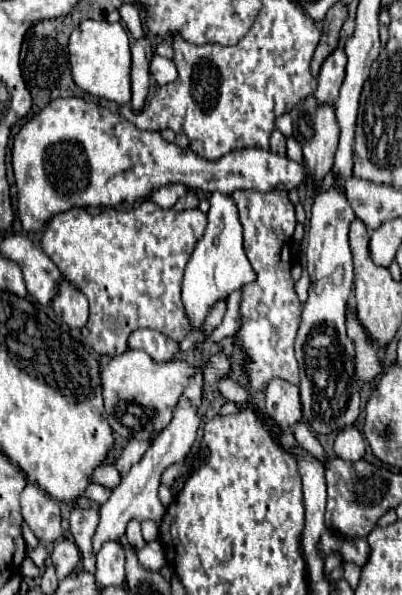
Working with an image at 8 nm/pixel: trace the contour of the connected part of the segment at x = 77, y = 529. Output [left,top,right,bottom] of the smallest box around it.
[70,509,98,573]

